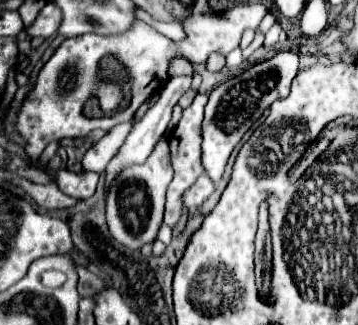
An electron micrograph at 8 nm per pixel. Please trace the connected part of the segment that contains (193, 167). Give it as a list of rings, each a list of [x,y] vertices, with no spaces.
[[[199,93],[195,97],[195,101],[183,111],[183,117],[181,117],[179,125],[169,135],[169,147],[171,147],[171,157],[173,157],[171,161],[173,161],[173,169],[175,169],[173,181],[169,183],[169,189],[166,191],[165,223],[169,227],[173,227],[179,221],[179,215],[181,215],[181,209],[183,209],[181,193],[187,187],[191,187],[195,183],[195,179],[203,173],[203,165],[201,165],[201,121],[203,121],[205,103],[207,103],[207,95]]]

